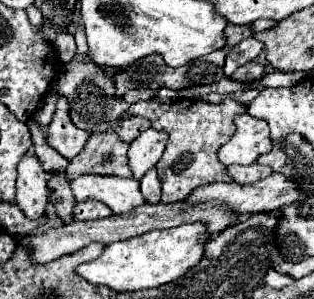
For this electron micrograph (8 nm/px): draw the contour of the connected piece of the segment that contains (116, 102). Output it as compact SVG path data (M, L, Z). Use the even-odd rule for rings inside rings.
M78 25L74 39L76 39L76 55L74 55L74 59L70 63L64 65L64 71L54 77L52 87L54 89L64 89L64 96L68 99L68 105L70 105L70 119L78 129L84 129L88 133L108 131L114 125L114 121L118 121L128 111L128 107L132 103L156 97L156 91L152 91L152 89L128 91L126 95L118 97L110 75L90 59L88 45L86 45L86 35L84 35L82 25Z

